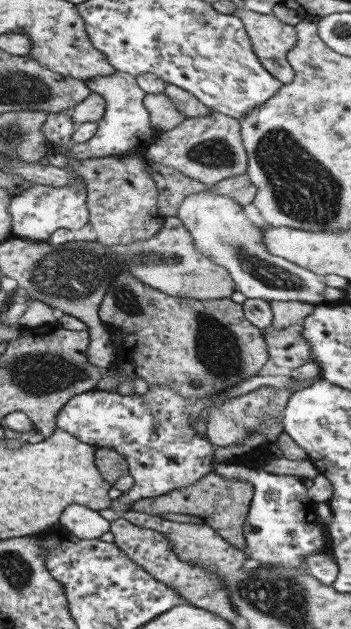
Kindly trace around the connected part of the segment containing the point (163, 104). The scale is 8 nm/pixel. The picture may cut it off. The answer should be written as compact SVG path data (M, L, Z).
M146 94L142 104L149 114L149 122L158 133L175 128L187 116L179 114L165 94Z

